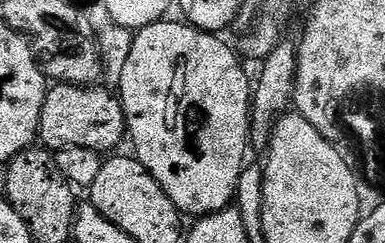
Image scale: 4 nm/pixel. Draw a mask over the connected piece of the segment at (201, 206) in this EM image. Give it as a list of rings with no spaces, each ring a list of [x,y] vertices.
[[[165,19],[162,21],[156,21],[152,25],[148,25],[145,29],[139,30],[135,34],[133,39],[133,46],[130,50],[130,57],[126,62],[126,67],[123,68],[123,72],[121,75],[121,79],[118,84],[118,96],[120,99],[120,104],[124,107],[124,119],[126,122],[126,133],[130,138],[132,137],[132,145],[136,150],[134,150],[134,156],[137,161],[141,161],[142,164],[146,167],[146,171],[150,171],[150,175],[154,175],[154,179],[156,182],[162,187],[162,191],[166,191],[166,195],[170,195],[170,199],[174,203],[174,207],[179,209],[181,214],[187,215],[188,213],[192,216],[192,219],[199,219],[202,217],[208,216],[209,213],[217,213],[218,211],[222,211],[223,209],[229,208],[233,204],[236,188],[238,187],[239,177],[242,175],[244,168],[246,166],[246,160],[244,160],[244,156],[247,155],[248,151],[250,152],[250,142],[249,142],[249,113],[252,112],[252,96],[253,90],[250,88],[250,81],[248,85],[248,77],[244,74],[244,69],[240,64],[242,64],[241,58],[238,56],[237,50],[227,45],[226,42],[220,41],[221,39],[215,33],[203,33],[200,29],[195,29],[194,26],[185,23],[183,20],[177,19],[177,21],[172,21],[173,19]]]

